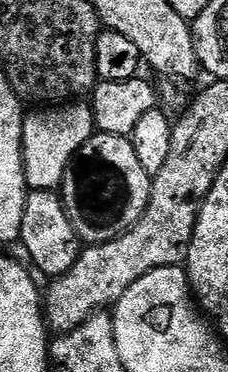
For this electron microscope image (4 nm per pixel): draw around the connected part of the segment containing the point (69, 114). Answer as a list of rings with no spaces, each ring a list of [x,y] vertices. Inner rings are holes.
[[[87,101],[43,105],[23,116],[23,172],[31,191],[54,191],[62,184],[71,159],[96,134],[95,114]]]

